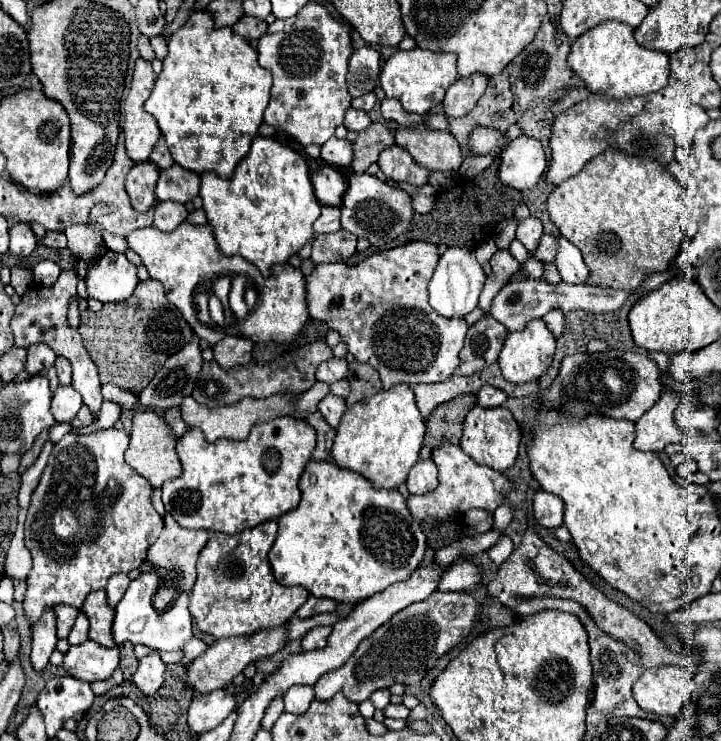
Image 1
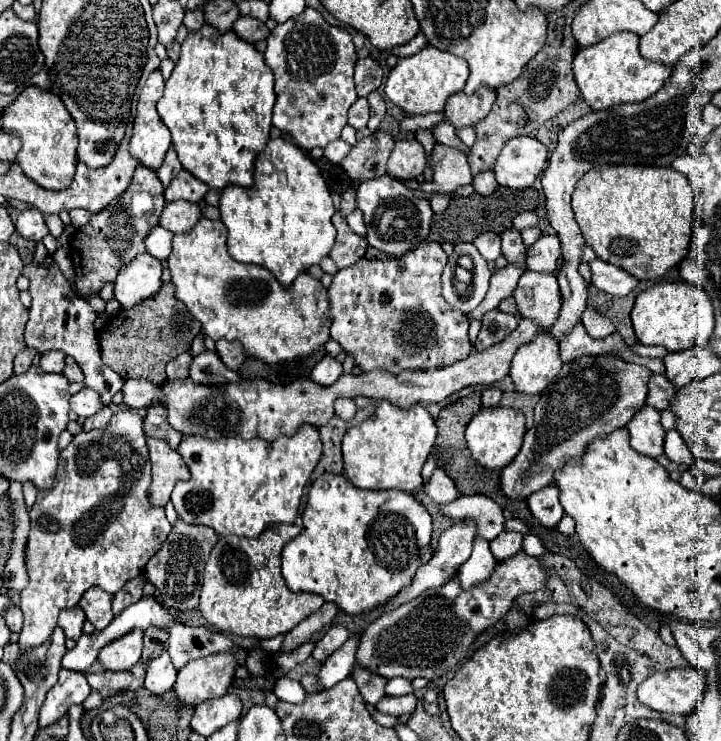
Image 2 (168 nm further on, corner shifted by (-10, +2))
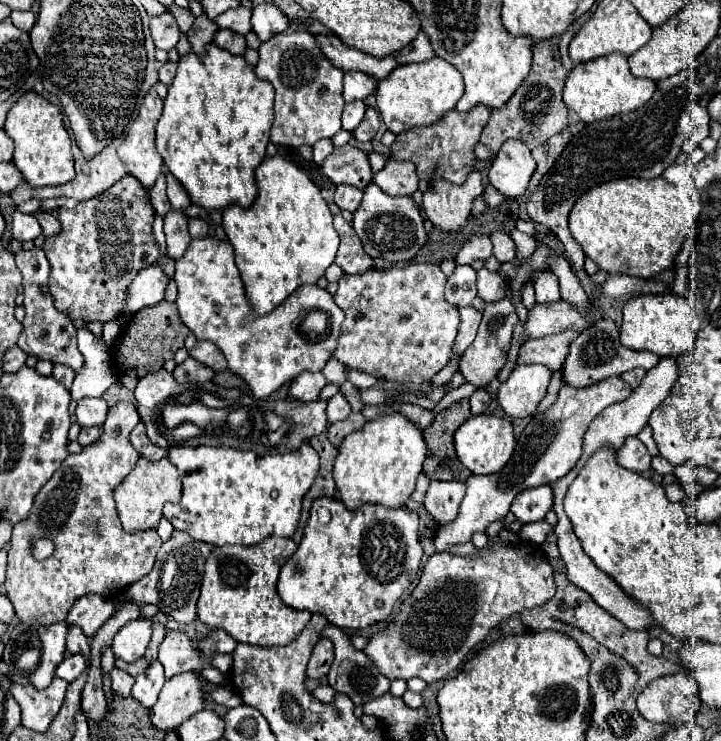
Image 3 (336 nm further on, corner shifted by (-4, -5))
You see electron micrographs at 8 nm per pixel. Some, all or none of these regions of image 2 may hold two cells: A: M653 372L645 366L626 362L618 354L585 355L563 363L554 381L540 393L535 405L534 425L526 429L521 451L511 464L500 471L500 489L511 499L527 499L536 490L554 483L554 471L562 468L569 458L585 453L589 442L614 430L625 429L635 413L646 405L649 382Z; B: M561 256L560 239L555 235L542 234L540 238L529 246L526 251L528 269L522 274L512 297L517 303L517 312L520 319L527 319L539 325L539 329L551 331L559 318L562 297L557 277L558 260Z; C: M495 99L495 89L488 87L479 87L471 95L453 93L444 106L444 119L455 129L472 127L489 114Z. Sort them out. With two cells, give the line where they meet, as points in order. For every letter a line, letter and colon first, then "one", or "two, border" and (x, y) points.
A: one
B: two, border (527, 269), (542, 272), (556, 275)
C: one

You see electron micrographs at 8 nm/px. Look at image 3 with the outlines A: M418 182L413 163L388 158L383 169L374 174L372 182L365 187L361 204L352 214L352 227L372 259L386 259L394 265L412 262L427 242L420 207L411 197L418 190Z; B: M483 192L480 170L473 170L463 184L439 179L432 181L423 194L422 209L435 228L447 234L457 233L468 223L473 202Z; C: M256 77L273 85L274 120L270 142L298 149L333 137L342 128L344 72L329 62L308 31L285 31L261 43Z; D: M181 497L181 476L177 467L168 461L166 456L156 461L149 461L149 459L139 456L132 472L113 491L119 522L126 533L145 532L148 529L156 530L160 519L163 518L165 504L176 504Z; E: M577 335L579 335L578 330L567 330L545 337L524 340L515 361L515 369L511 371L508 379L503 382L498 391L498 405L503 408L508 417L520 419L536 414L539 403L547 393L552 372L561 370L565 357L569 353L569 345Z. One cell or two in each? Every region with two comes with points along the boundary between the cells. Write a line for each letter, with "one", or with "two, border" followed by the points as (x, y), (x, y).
A: two, border (372, 182), (390, 195), (410, 196)
B: one
C: one
D: one
E: two, border (516, 366), (521, 363), (538, 363), (544, 365), (551, 372)

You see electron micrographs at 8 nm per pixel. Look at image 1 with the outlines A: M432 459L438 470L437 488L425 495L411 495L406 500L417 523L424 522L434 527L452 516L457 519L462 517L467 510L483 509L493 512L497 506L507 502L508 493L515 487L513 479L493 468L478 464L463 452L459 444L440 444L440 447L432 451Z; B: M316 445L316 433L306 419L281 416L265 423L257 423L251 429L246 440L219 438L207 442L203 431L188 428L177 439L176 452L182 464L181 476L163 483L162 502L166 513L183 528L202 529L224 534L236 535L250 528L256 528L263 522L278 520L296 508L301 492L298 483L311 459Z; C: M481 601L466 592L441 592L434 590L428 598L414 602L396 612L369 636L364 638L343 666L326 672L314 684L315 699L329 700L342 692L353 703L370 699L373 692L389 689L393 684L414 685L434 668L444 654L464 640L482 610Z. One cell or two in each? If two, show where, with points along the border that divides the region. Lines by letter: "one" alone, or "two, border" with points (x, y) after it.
A: one
B: one
C: one

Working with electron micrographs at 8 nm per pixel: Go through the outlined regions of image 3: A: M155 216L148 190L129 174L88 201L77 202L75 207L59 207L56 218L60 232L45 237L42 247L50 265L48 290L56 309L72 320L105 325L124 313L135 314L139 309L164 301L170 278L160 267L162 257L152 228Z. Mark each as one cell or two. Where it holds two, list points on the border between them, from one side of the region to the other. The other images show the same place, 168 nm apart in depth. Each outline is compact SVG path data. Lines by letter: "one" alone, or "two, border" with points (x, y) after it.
A: two, border (160, 263), (145, 266), (133, 278), (127, 289), (124, 312)

